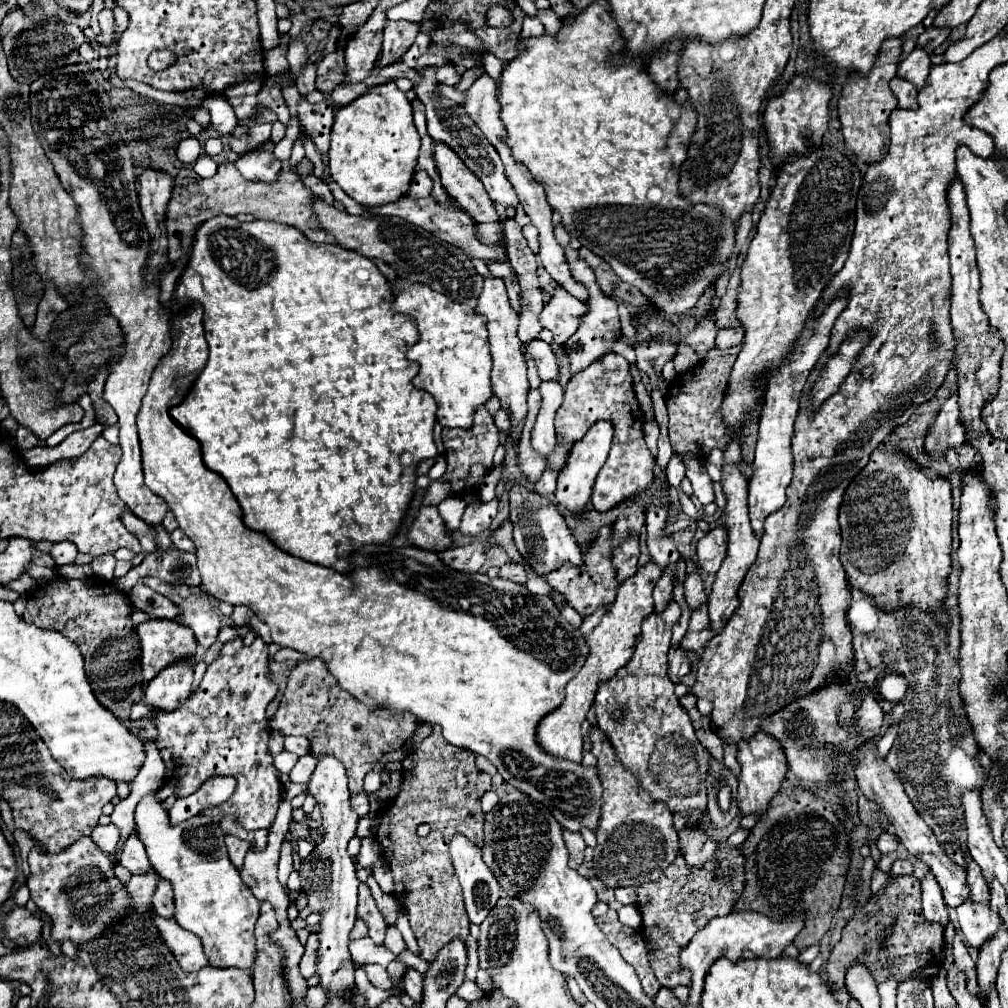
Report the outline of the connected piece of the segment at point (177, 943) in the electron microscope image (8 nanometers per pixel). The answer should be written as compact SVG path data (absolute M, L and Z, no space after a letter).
M156 915L152 917L152 921L158 925L164 943L172 949L180 967L190 967L190 971L198 971L210 965L206 961L202 943L198 941L198 937L194 937L194 933L182 929L174 919L162 919Z

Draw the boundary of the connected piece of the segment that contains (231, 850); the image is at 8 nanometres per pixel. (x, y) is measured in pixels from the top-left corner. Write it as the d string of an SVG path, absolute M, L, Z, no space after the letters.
M228 835L228 837L226 837L226 847L228 847L228 855L230 855L232 863L240 869L240 867L244 865L244 857L246 857L246 853L250 851L252 843L250 843L250 841L244 841L244 839L238 839L238 837Z

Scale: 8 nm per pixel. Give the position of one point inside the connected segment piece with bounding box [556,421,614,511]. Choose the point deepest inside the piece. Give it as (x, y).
(575, 483)

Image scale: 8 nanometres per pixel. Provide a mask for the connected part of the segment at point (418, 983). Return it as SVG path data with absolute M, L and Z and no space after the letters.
M408 969L404 975L404 983L402 987L406 989L406 993L418 1003L422 1001L422 975L416 969Z

